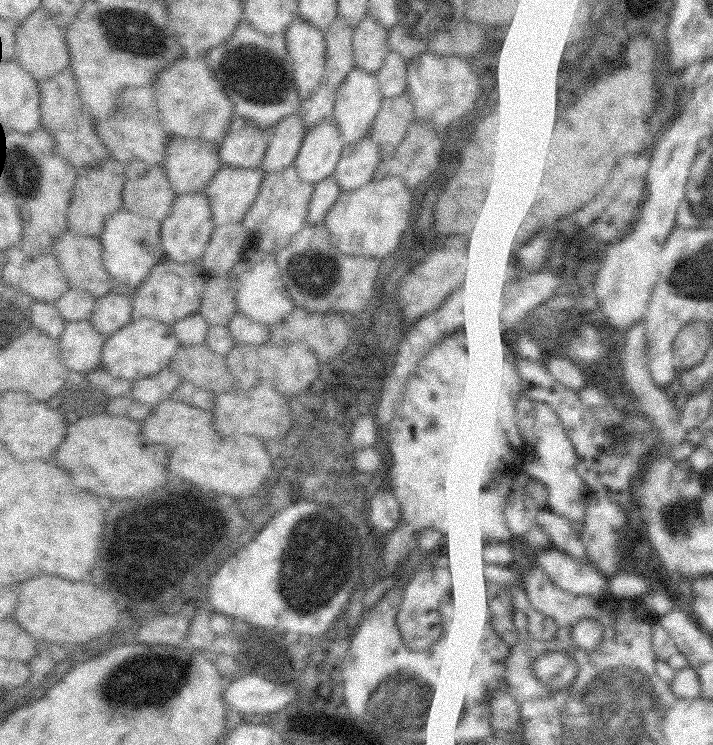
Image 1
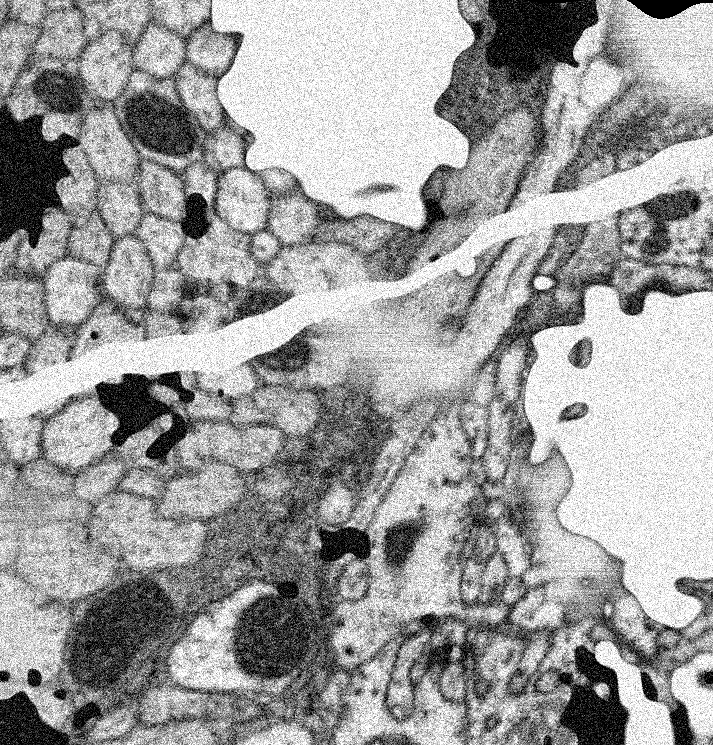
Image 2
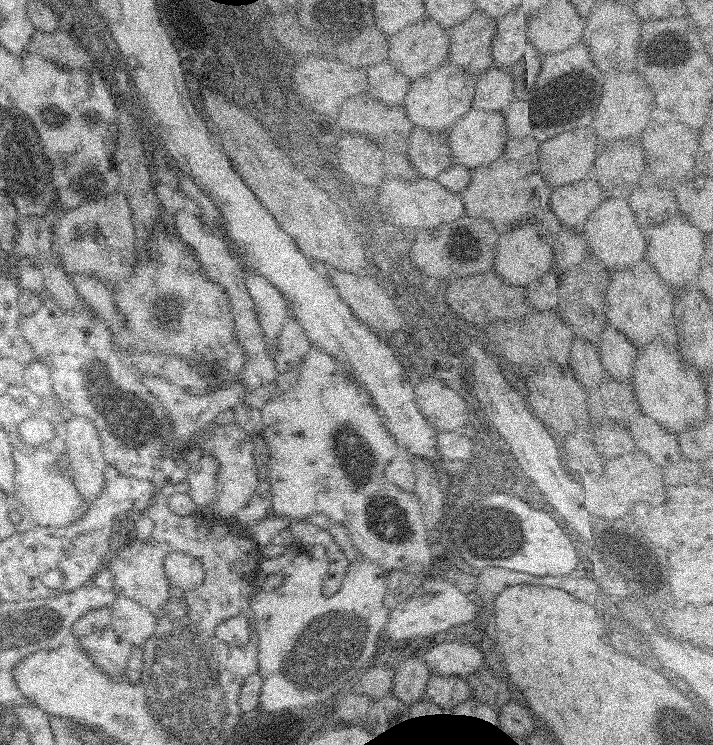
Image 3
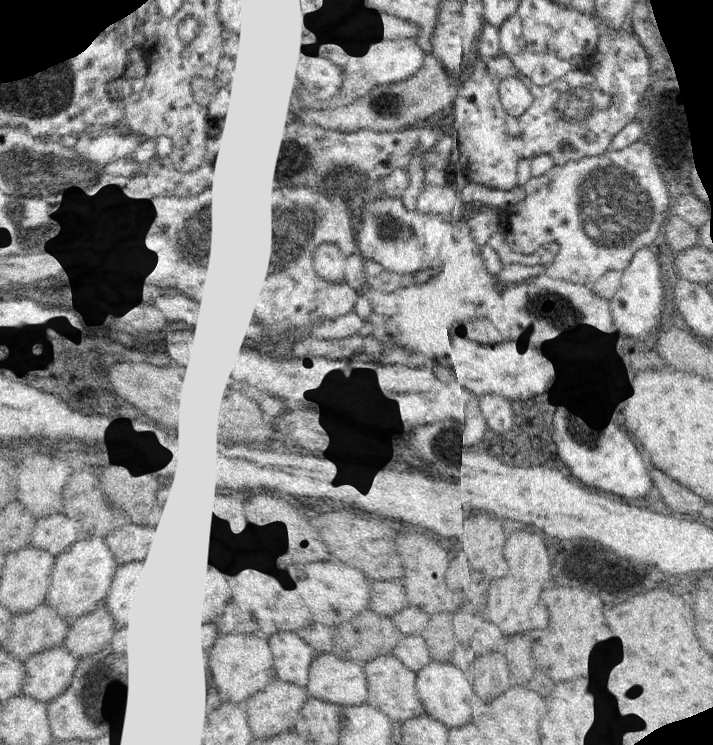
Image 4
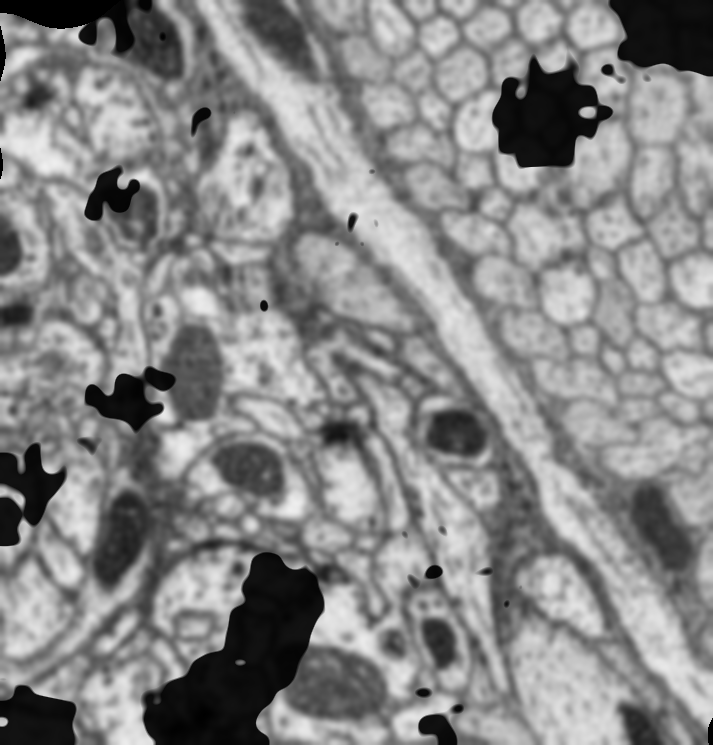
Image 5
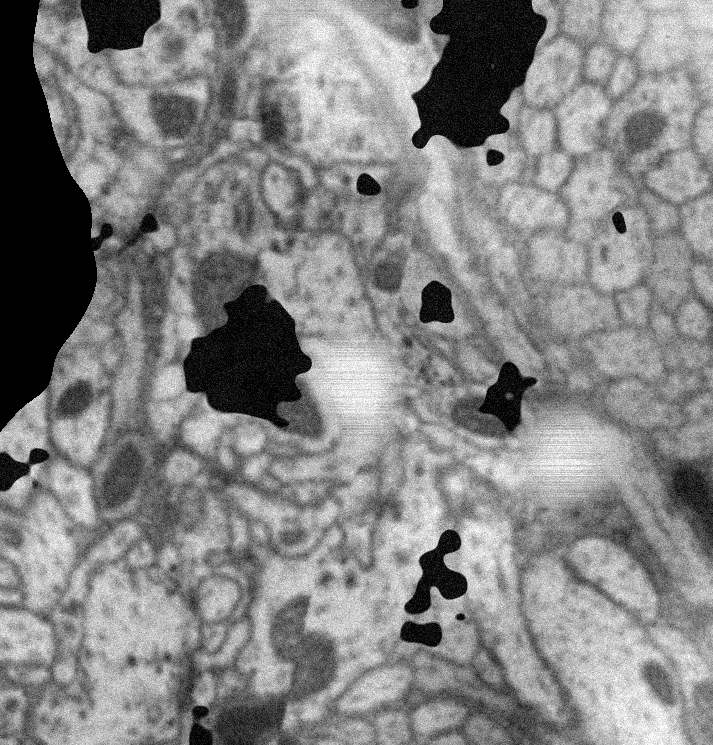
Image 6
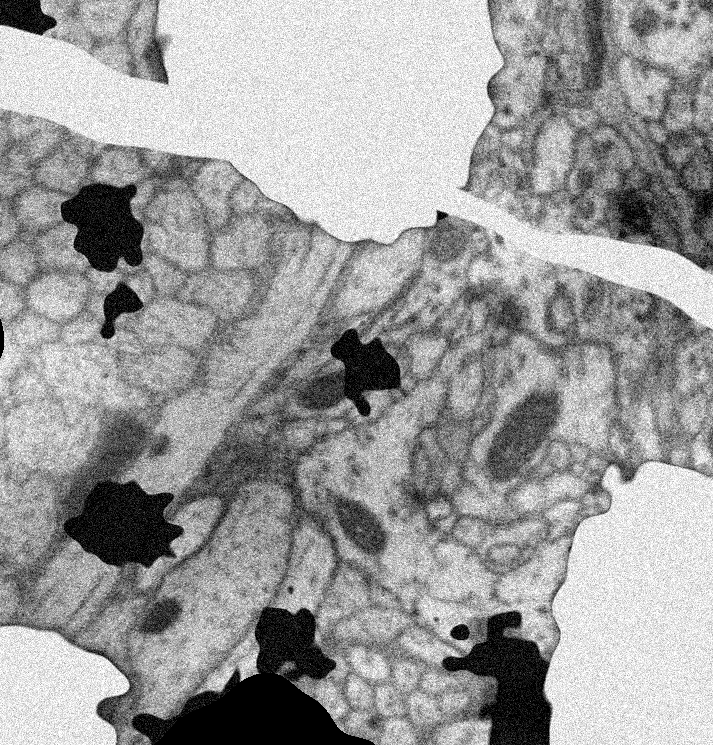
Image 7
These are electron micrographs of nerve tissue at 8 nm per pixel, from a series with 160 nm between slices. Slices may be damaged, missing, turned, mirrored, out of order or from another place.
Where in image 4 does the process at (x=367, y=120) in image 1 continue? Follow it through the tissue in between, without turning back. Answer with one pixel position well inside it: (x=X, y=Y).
(x=80, y=581)

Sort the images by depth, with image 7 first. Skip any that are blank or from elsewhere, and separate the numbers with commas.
7, 6, 5, 4, 3, 2, 1

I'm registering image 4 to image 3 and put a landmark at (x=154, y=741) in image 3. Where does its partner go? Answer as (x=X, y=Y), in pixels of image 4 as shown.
(x=633, y=55)

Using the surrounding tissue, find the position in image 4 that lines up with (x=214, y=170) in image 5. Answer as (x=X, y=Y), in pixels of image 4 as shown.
(x=35, y=312)

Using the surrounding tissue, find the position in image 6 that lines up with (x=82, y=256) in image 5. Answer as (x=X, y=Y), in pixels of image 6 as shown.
(x=108, y=148)

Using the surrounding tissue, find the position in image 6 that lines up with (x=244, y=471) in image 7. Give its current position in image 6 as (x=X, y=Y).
(x=572, y=516)

